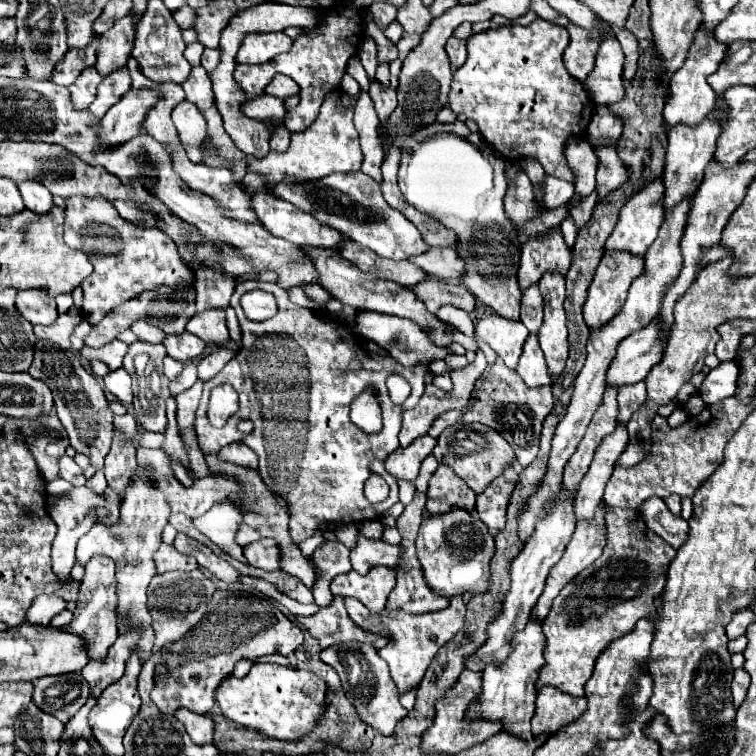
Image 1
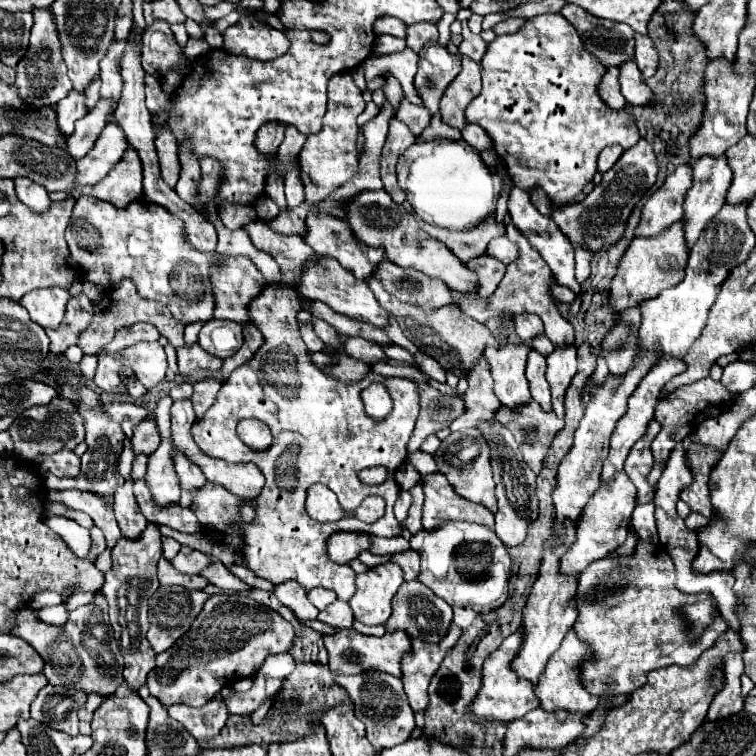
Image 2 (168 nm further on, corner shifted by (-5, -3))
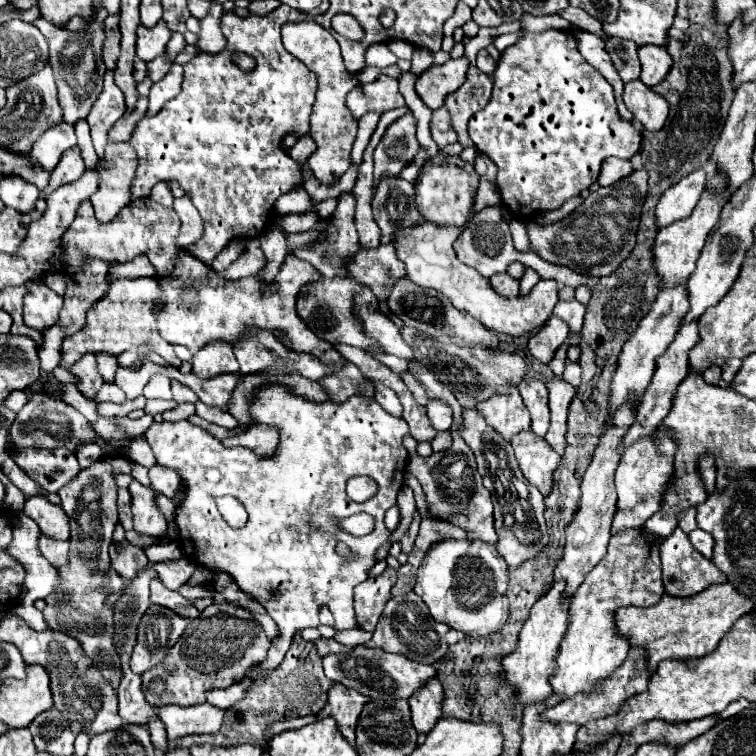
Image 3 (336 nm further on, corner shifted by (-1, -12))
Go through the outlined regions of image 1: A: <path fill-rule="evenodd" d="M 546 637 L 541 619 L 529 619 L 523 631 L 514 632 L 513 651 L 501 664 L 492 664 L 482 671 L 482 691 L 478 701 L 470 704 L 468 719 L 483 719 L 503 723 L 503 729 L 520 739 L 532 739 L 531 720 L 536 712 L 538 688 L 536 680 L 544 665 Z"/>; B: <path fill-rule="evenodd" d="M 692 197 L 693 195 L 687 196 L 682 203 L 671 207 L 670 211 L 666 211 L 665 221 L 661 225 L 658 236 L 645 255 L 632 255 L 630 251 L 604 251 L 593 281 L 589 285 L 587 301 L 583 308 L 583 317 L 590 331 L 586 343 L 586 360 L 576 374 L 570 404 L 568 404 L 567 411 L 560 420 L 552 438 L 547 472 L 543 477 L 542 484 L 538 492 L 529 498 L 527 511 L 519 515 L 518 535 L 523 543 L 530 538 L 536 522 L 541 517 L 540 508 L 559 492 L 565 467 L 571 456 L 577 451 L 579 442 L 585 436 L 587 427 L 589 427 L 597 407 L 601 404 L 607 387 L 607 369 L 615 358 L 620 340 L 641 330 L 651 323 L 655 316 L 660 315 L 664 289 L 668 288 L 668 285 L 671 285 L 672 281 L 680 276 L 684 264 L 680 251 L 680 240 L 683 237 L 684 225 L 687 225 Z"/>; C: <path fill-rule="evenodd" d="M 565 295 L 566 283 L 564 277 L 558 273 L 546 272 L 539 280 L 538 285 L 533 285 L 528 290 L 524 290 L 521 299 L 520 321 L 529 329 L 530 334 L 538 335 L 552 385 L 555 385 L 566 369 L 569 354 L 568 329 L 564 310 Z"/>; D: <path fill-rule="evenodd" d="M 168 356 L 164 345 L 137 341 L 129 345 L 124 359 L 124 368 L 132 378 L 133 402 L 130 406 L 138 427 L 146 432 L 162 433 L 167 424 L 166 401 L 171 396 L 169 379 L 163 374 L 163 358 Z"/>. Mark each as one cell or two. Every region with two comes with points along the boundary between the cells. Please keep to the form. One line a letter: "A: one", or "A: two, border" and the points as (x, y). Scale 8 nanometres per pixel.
A: one
B: two, border (645, 255), (644, 272), (630, 284), (625, 300), (618, 312), (600, 327), (590, 331)
C: two, border (538, 285), (537, 287), (543, 298), (543, 319), (538, 334)
D: one

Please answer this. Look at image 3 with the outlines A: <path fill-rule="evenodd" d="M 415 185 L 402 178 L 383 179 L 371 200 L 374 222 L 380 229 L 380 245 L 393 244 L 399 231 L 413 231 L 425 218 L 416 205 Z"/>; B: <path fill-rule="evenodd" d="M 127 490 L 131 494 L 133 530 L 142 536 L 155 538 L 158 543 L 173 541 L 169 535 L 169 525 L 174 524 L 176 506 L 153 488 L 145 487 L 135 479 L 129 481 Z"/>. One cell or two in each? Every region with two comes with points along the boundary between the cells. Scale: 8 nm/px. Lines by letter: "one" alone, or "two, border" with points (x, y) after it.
A: one
B: two, border (156, 493), (153, 497), (154, 505), (169, 524)

